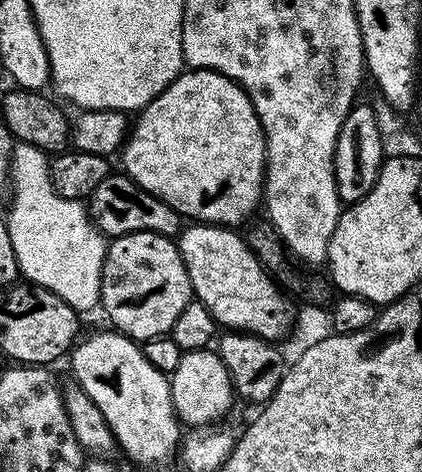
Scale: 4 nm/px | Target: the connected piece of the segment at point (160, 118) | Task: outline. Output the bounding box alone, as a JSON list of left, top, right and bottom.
[121,68,267,225]

